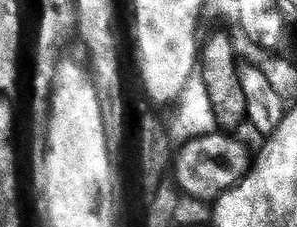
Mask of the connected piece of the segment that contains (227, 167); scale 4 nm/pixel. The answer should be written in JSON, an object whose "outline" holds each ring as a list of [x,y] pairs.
{"outline":[[[207,131],[201,137],[191,137],[180,148],[184,148],[180,153],[178,150],[173,161],[173,176],[178,188],[186,196],[188,193],[189,196],[196,197],[199,201],[207,201],[207,203],[214,202],[216,197],[232,189],[234,185],[240,185],[251,172],[253,164],[252,150],[248,149],[244,142],[226,132],[214,132]]]}

